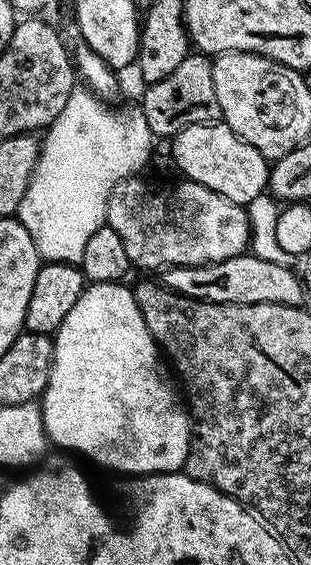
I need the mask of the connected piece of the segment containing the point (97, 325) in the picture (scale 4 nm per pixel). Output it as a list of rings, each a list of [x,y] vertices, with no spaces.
[[[125,282],[116,284],[90,283],[84,294],[79,298],[79,302],[75,302],[75,306],[71,306],[71,314],[67,314],[67,318],[63,318],[63,322],[57,327],[53,336],[51,374],[45,387],[45,393],[39,398],[41,413],[43,414],[43,426],[46,436],[49,437],[50,445],[65,454],[78,452],[79,455],[86,456],[91,463],[98,464],[101,468],[110,468],[113,474],[124,474],[126,477],[154,476],[160,472],[182,471],[185,467],[185,460],[189,457],[189,443],[193,437],[193,426],[187,411],[186,401],[178,389],[178,393],[173,389],[173,384],[169,381],[168,371],[170,372],[170,369],[163,359],[161,349],[157,347],[151,330],[147,330],[147,322],[143,322],[143,314],[139,310],[139,302],[135,302],[132,287]]]

